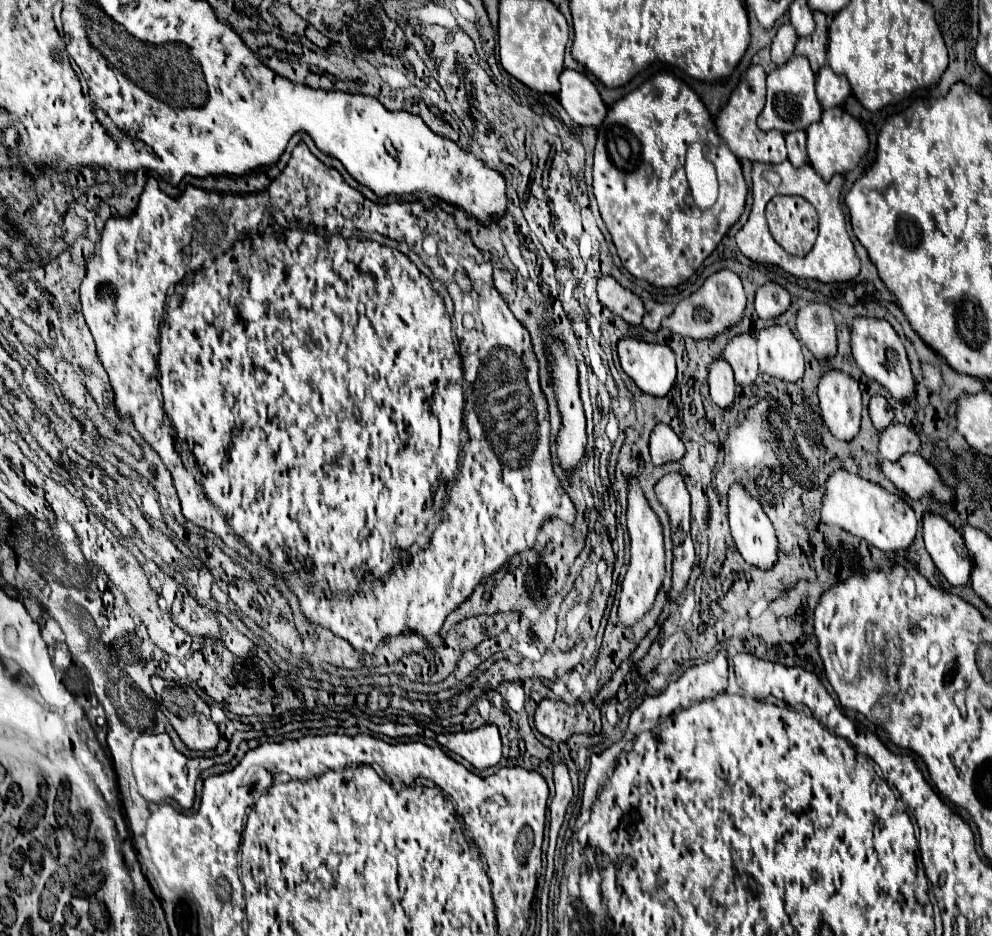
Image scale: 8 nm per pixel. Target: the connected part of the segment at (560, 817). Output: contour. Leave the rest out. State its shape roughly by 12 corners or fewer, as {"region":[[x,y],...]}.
{"region":[[564,762],[554,768],[550,802],[550,850],[554,852],[574,792]]}

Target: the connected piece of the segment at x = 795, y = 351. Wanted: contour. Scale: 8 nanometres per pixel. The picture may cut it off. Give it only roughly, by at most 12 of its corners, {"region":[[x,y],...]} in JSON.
{"region":[[786,324],[756,336],[760,370],[796,382],[804,354]]}

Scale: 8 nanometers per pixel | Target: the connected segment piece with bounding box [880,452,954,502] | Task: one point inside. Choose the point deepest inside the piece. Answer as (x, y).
(912, 474)

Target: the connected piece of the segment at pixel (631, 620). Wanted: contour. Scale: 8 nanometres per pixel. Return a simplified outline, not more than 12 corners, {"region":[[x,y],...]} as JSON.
{"region":[[628,476],[630,564],[618,622],[632,630],[666,576],[664,528]]}

